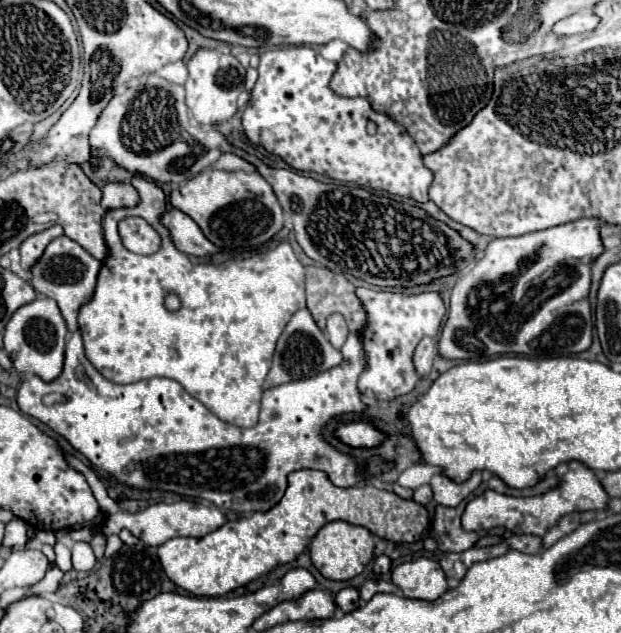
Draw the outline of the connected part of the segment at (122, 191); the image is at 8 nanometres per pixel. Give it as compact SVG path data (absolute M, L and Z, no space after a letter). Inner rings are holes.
M107 183L103 187L101 207L105 211L119 207L135 207L139 203L139 193L131 183Z

